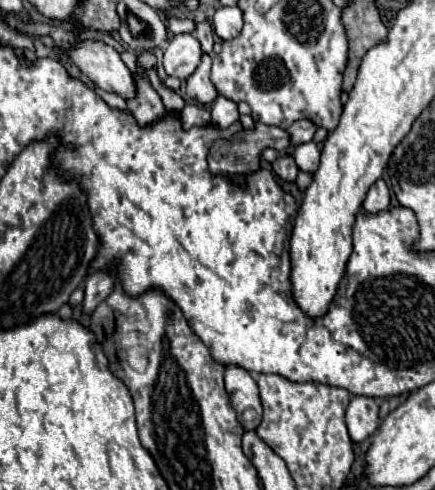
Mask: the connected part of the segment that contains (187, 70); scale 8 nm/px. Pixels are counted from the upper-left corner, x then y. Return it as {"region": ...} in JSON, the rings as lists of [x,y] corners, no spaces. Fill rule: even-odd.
{"region":[[[189,33],[175,35],[165,49],[163,67],[167,75],[179,77],[181,81],[185,81],[197,69],[201,55],[203,51],[195,35],[189,35]]]}

